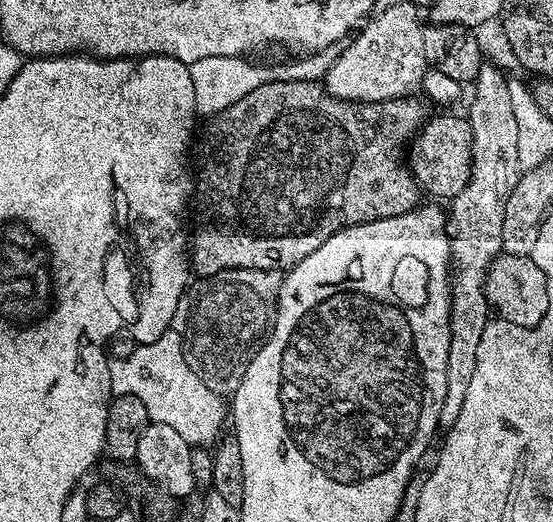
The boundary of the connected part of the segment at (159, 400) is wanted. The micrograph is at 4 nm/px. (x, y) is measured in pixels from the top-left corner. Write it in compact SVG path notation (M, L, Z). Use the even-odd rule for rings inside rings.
M177 330L166 331L156 341L137 344L131 355L110 364L110 389L114 395L131 395L144 401L144 409L148 409L148 417L152 423L167 423L184 437L191 445L210 445L223 434L222 422L228 419L228 403L221 395L204 385L200 377L190 368L187 352L184 350L184 339L176 333Z

